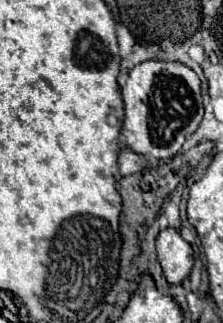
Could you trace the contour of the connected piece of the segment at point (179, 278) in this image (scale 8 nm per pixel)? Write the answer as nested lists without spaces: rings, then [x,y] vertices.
[[[166,228],[156,240],[156,250],[166,282],[182,284],[190,276],[194,266],[192,246],[180,236],[180,232],[176,232],[174,228]]]

